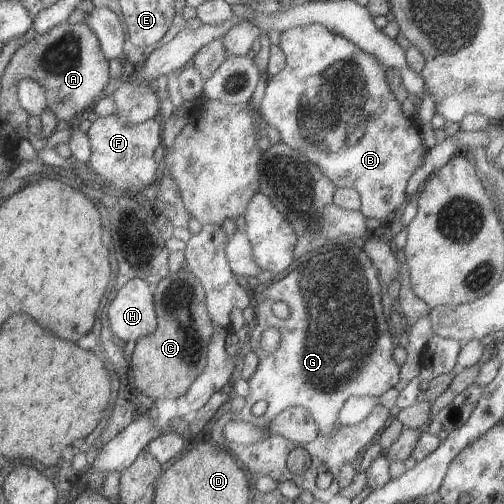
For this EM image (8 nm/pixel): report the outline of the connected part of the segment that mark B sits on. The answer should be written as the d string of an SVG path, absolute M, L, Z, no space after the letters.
M307 23L301 26L291 27L290 29L280 32L278 45L285 55L285 66L266 81L264 93L259 102L258 111L262 116L265 128L275 128L280 136L280 141L289 145L289 148L297 149L307 160L310 160L317 169L319 169L335 186L349 187L359 193L360 207L359 210L365 218L375 218L381 224L387 224L386 216L392 210L399 210L399 206L406 202L406 182L413 171L421 166L424 161L423 157L427 152L423 144L422 136L417 130L418 126L414 118L404 117L401 112L400 102L391 92L390 86L385 78L385 67L377 62L377 59L371 54L363 52L353 41L347 40L347 37L334 33L325 25L319 23Z

